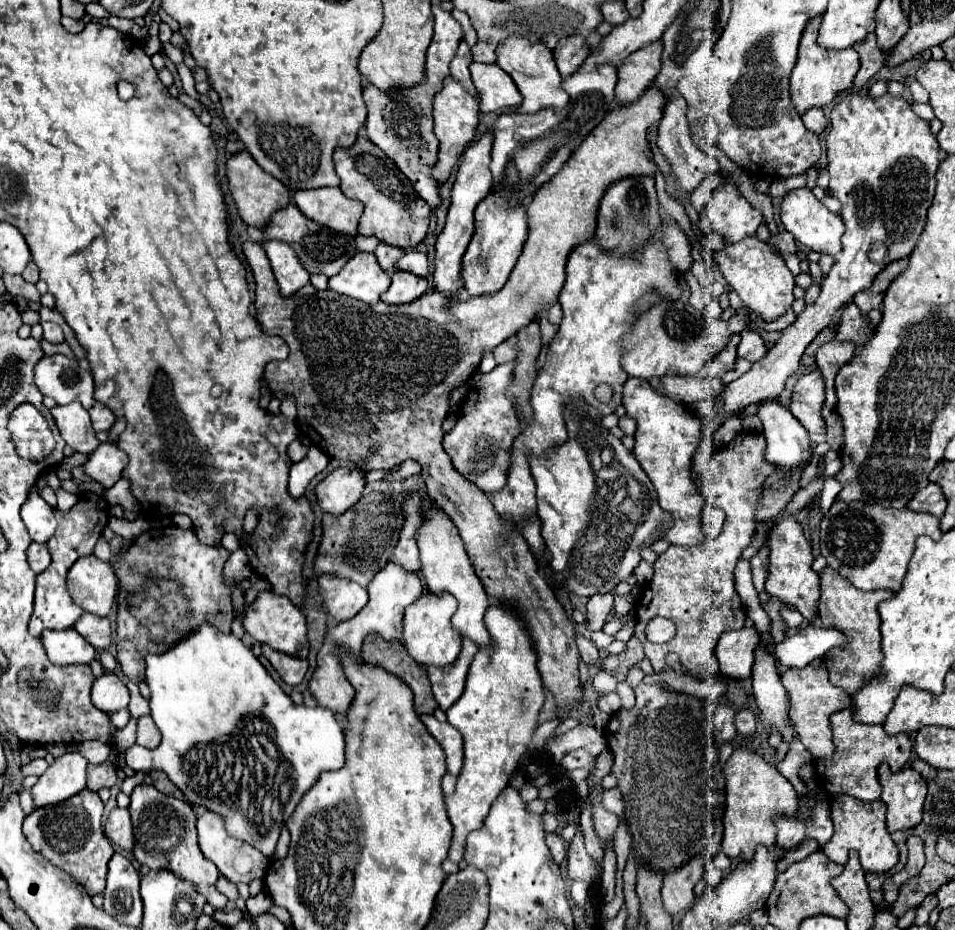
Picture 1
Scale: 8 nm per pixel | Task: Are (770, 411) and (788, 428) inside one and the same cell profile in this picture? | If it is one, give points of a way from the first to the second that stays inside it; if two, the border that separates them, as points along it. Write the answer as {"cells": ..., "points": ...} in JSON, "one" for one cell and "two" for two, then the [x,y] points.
{"cells":"one","points":[[780,416]]}

